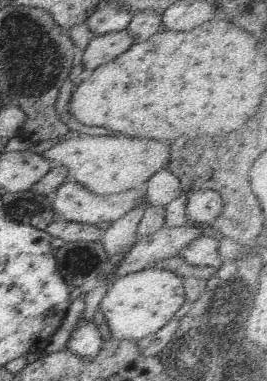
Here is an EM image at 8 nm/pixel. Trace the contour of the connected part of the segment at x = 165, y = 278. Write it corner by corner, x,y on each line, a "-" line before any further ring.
154,267
118,278
109,285
98,308
104,313
111,337
135,341
162,328
185,301
183,281
172,271

